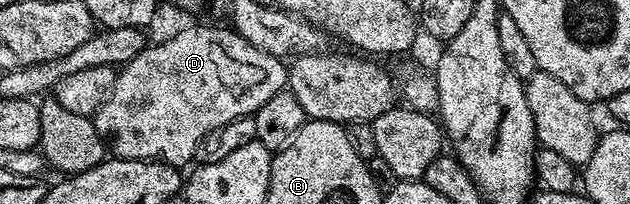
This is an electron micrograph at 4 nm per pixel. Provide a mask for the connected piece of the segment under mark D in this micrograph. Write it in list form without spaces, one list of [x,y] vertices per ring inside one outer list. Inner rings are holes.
[[[191,26],[183,30],[182,34],[175,35],[168,42],[162,42],[161,44],[149,43],[132,61],[123,65],[116,73],[116,81],[112,87],[112,93],[109,94],[104,105],[96,112],[94,123],[101,136],[110,141],[111,151],[113,148],[116,151],[113,153],[121,160],[159,160],[161,164],[173,166],[191,165],[194,161],[194,150],[198,146],[198,142],[202,142],[202,138],[206,134],[210,134],[216,128],[226,126],[243,116],[252,116],[260,109],[262,102],[274,98],[274,94],[285,91],[287,83],[288,68],[285,61],[279,56],[270,55],[266,50],[258,50],[258,46],[246,42],[246,38],[239,36],[231,27],[197,28],[197,26]]]

